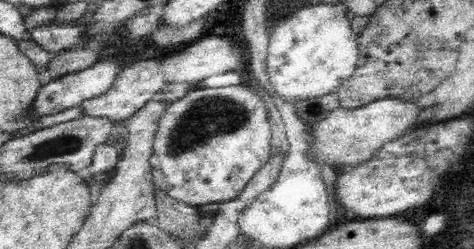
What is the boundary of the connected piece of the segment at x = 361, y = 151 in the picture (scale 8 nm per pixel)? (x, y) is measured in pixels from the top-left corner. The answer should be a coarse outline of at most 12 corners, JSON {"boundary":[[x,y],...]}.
{"boundary":[[413,101],[338,106],[313,124],[317,163],[337,171],[420,125]]}

